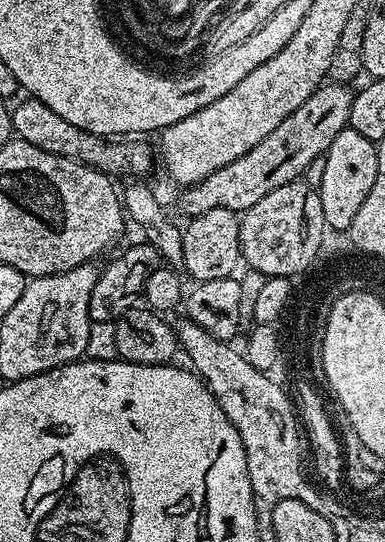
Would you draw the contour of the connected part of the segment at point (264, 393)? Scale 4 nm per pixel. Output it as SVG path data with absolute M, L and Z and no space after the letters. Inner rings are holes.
M184 320L184 322L176 323L175 329L177 331L177 340L182 351L185 350L189 353L189 358L193 363L191 363L192 369L196 371L199 375L202 382L205 383L206 386L209 387L209 391L213 394L213 399L219 404L219 408L223 408L223 412L227 416L229 420L231 420L231 424L234 428L237 429L239 432L239 436L243 440L243 452L247 452L247 472L251 476L251 488L253 489L253 499L255 500L255 508L257 512L263 512L263 514L257 514L257 518L263 518L263 520L257 520L257 522L267 522L267 518L269 518L269 510L273 508L273 504L279 500L279 496L305 496L309 489L314 486L314 483L310 481L310 479L305 479L305 474L301 471L301 450L303 454L303 434L302 431L299 429L299 418L298 415L295 413L295 406L294 403L291 401L289 403L289 398L285 395L285 390L283 387L280 386L277 382L272 382L269 379L270 375L266 373L266 371L260 370L259 368L255 368L247 359L245 359L244 353L240 349L237 350L235 345L230 344L228 341L223 339L216 338L215 335L212 335L211 332L205 330L199 324L190 321Z

